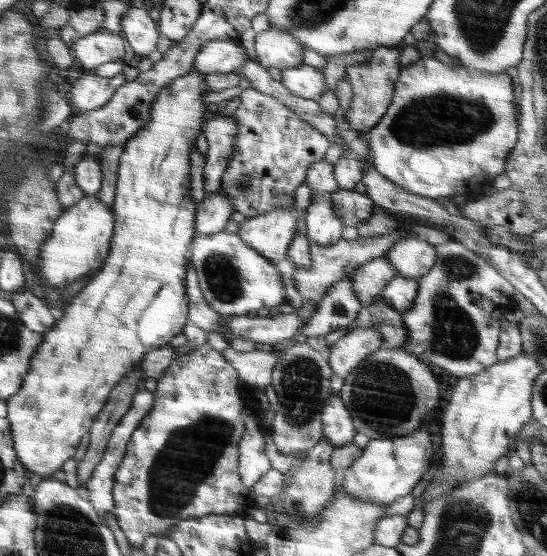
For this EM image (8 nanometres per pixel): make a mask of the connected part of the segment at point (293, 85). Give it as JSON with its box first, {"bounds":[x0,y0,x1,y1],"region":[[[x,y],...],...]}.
{"bounds":[281,65,325,101],"region":[[[299,65],[281,71],[281,84],[297,98],[303,97],[317,101],[324,92],[325,76],[321,69],[312,65]]]}

